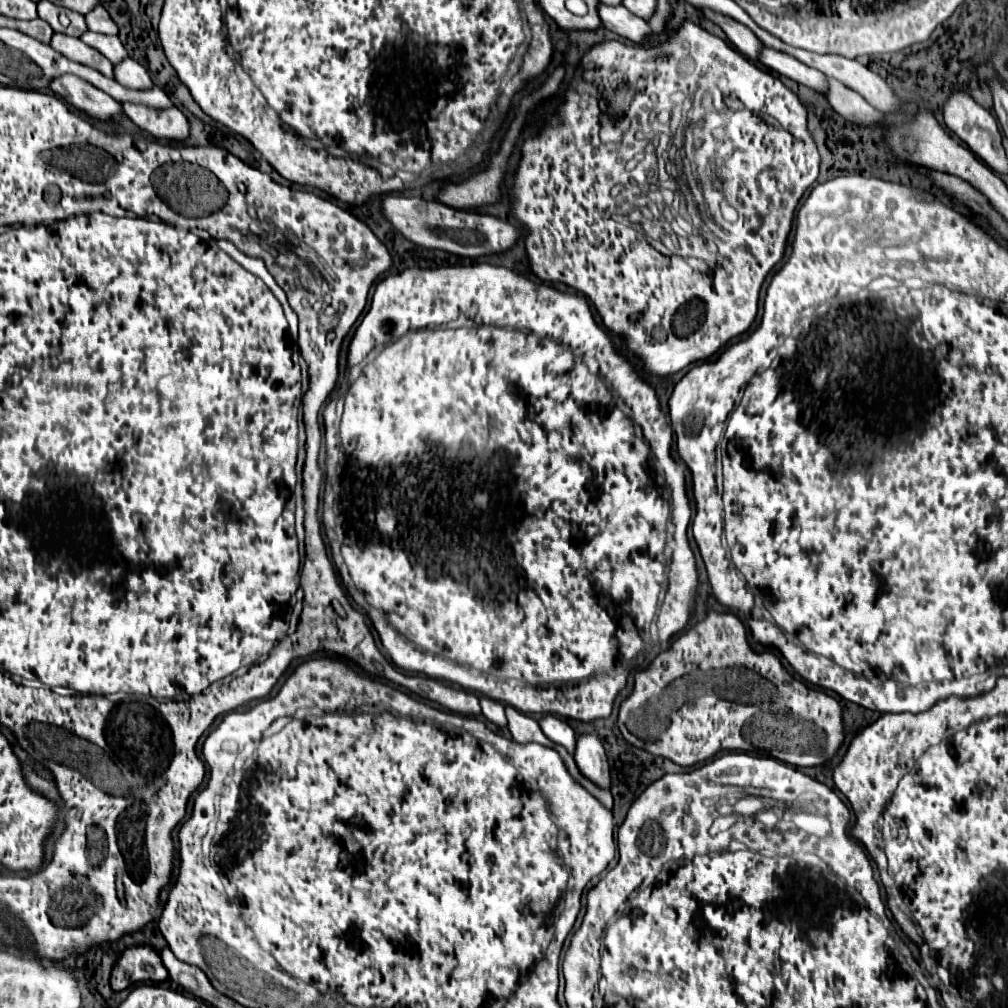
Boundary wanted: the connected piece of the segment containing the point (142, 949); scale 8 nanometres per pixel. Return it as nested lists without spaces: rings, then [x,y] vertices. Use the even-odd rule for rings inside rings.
[[[136,945],[128,947],[116,961],[110,977],[110,985],[114,991],[122,991],[128,987],[128,983],[142,983],[152,981],[160,983],[168,977],[168,971],[164,969],[158,953],[150,945]],[[126,973],[130,973],[130,979],[126,979]]]

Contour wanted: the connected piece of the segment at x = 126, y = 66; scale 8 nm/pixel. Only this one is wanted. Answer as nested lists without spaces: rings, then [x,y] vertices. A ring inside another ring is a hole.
[[[130,57],[120,61],[120,65],[114,65],[114,77],[124,87],[132,87],[132,89],[146,89],[152,85],[148,71],[138,61],[134,61]]]

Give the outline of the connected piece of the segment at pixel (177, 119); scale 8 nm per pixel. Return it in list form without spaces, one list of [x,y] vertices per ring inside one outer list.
[[[124,101],[122,109],[140,129],[148,131],[156,139],[184,141],[190,135],[188,119],[176,107],[174,109],[152,109],[148,105],[136,105],[136,103]]]

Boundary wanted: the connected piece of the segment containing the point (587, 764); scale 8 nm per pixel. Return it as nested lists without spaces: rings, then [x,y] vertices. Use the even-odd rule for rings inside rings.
[[[578,735],[576,739],[576,751],[574,751],[574,759],[578,769],[596,785],[602,787],[610,787],[610,767],[606,761],[606,753],[602,747],[602,741],[598,735]]]

